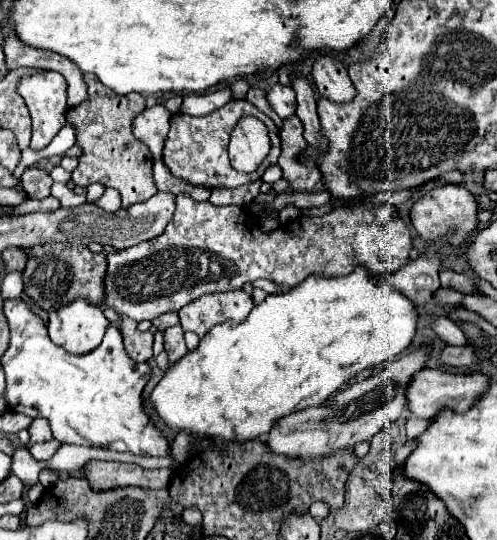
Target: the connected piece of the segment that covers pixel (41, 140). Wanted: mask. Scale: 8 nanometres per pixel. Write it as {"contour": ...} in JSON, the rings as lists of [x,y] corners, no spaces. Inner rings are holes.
{"contour":[[[45,72],[27,76],[19,84],[19,94],[25,98],[31,118],[33,118],[33,136],[31,136],[31,148],[41,150],[45,148],[53,136],[65,126],[65,110],[67,110],[67,82],[59,72]]]}

